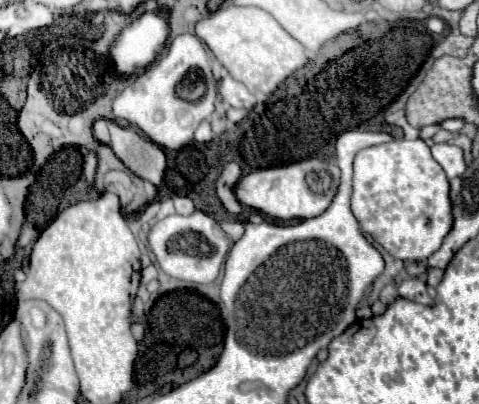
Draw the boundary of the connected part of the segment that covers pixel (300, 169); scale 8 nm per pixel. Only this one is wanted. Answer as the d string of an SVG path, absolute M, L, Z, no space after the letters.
M304 159L298 163L256 169L248 175L242 175L234 187L236 199L250 209L256 209L274 219L308 219L324 213L336 195L336 187L340 181L340 169L330 161L320 159Z

